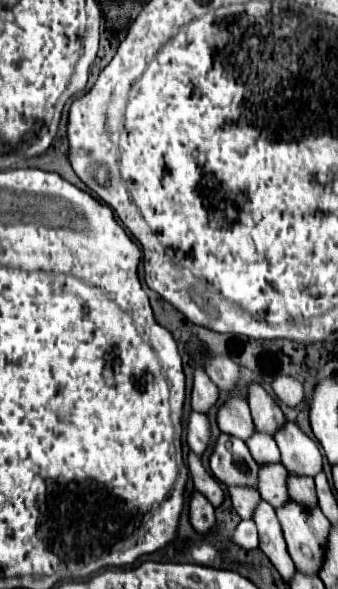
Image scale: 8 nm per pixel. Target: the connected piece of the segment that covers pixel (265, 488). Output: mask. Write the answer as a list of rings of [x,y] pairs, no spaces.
[[[260,463],[258,465],[258,493],[272,507],[286,501],[286,467],[282,463]]]

